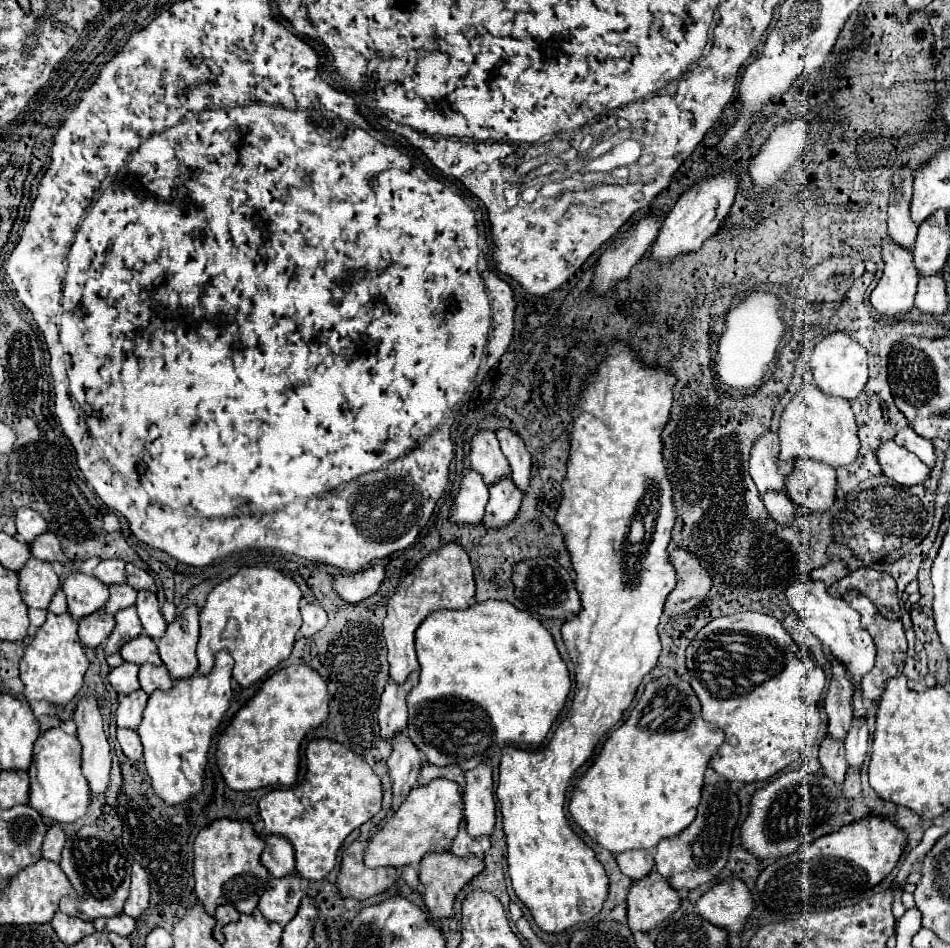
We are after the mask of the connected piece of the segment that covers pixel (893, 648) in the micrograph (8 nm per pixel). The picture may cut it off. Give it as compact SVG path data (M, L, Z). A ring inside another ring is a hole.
M851 591L843 597L847 601L847 605L851 605L853 609L859 611L861 615L861 625L863 629L869 631L869 635L873 637L875 641L875 647L877 647L877 655L875 655L875 667L863 677L861 681L861 691L863 691L863 697L867 699L879 699L887 681L891 677L899 677L901 671L903 671L903 665L905 665L905 657L907 657L907 639L905 639L905 633L903 633L903 623L901 621L887 621L881 613L877 613L877 607L867 601L867 597L859 595L857 591Z

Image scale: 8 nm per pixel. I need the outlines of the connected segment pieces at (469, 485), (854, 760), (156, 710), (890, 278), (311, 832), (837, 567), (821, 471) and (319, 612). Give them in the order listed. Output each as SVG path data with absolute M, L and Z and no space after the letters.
M471 469L465 471L459 493L457 493L451 513L449 513L451 523L479 525L483 521L487 501L489 501L489 489L483 483L481 475Z
M855 719L851 731L847 733L847 741L845 741L845 759L847 759L849 767L861 769L861 765L867 757L867 739L869 739L867 725L859 723Z
M227 651L217 653L215 667L209 675L193 675L183 681L175 681L173 689L149 695L143 721L137 729L143 743L143 757L147 775L151 777L153 791L167 805L181 805L203 791L205 767L209 761L211 741L231 705L231 669L233 659Z
M889 237L883 239L883 263L885 263L885 271L877 283L877 287L871 291L869 295L869 303L871 307L887 317L897 317L903 311L911 311L913 303L915 303L915 291L917 291L917 273L913 267L913 253L909 249L901 249L899 245L895 245Z
M329 739L311 741L307 745L305 755L307 755L307 773L305 773L303 783L293 785L289 789L273 789L261 797L259 813L261 813L261 819L265 821L261 837L265 837L265 835L285 837L295 849L297 873L303 879L317 881L335 869L335 865L337 865L335 857L337 857L337 851L339 851L341 843L345 841L345 837L351 831L355 831L357 827L361 827L363 823L367 823L369 819L373 819L381 811L383 793L381 793L381 781L373 773L373 769L361 757L357 757L353 751L343 747L341 743L335 743Z
M831 557L827 565L815 569L815 571L811 573L811 579L815 579L815 581L823 581L827 587L831 587L835 581L843 579L847 573L851 573L851 569L849 569L839 557Z
M801 457L785 483L791 499L805 509L823 513L835 503L835 469L819 461Z
M311 603L303 605L301 607L301 617L303 617L303 625L299 629L301 637L311 637L327 625L327 613L319 605L311 605Z

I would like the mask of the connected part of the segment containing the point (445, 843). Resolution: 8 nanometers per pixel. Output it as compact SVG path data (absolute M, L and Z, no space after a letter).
M433 779L427 785L415 787L401 803L395 815L379 829L365 851L367 867L405 867L419 865L427 853L445 853L451 849L451 841L457 837L463 821L463 793L449 779Z

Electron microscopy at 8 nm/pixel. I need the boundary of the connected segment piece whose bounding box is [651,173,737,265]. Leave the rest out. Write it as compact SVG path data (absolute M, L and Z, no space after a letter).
M731 173L703 179L699 185L683 193L675 203L675 207L671 209L671 213L665 217L663 227L655 243L651 245L651 259L663 265L663 263L671 263L679 255L699 251L703 243L717 233L721 221L725 219L725 215L729 213L729 207L735 201L735 193L737 193L737 175L731 175Z

